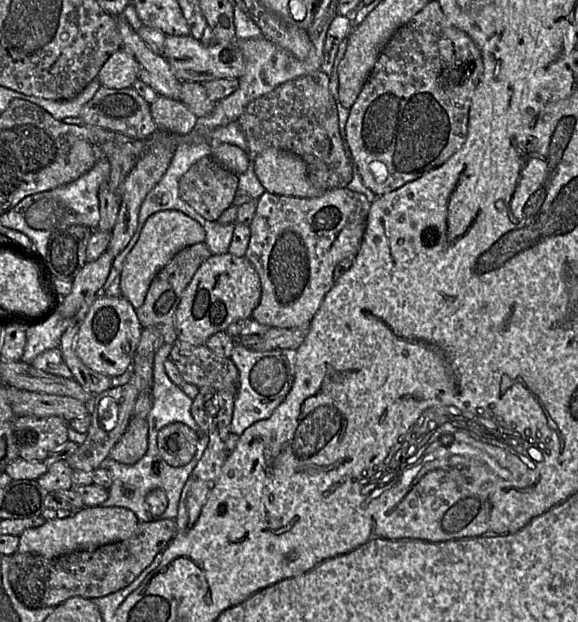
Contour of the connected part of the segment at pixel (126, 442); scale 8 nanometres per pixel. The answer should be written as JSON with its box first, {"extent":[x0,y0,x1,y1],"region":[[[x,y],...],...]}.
{"extent":[108,417,148,465],"region":[[[132,417],[128,426],[109,452],[108,458],[132,465],[139,461],[148,450],[148,424],[145,419]]]}

